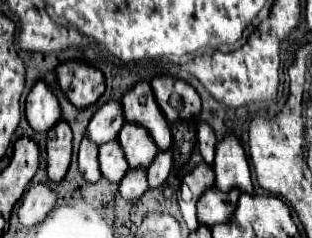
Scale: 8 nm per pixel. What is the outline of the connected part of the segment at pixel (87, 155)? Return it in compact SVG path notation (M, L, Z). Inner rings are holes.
M87 136L81 142L81 150L79 150L79 172L81 176L89 182L95 184L101 178L99 172L99 162L97 162L97 146L93 146Z

